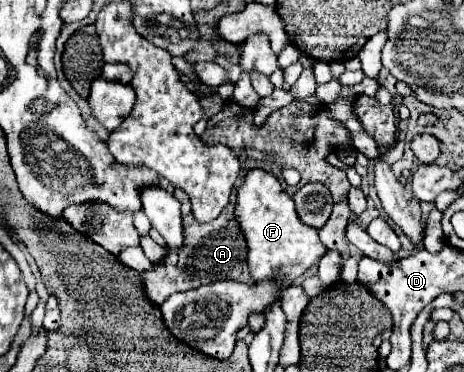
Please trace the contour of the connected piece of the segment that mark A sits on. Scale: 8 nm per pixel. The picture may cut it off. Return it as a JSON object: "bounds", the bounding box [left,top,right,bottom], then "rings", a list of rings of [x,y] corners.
{"bounds":[141,188,247,306],"rings":[[[175,188],[173,194],[181,202],[181,210],[183,210],[183,234],[185,234],[183,248],[179,252],[169,248],[167,260],[163,260],[163,264],[155,264],[151,272],[141,272],[147,300],[151,298],[151,304],[159,304],[159,306],[175,292],[187,292],[187,290],[193,290],[193,288],[199,288],[203,284],[211,284],[217,280],[237,280],[241,276],[241,268],[247,258],[245,238],[233,218],[235,198],[229,200],[229,204],[223,208],[217,220],[199,224],[191,214],[187,194],[179,188]]]}

